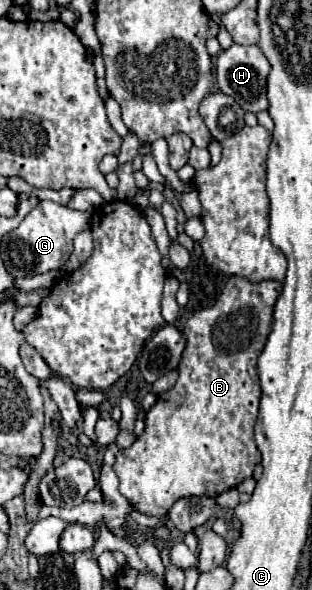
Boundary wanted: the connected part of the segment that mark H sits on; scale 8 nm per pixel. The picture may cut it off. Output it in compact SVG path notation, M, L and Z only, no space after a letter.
M233 44L231 48L223 50L217 58L215 64L215 74L217 74L217 86L223 94L235 98L235 102L239 102L239 106L243 106L245 112L261 112L267 110L269 102L267 102L267 74L271 70L271 64L267 62L267 58L263 56L259 46L239 46Z

